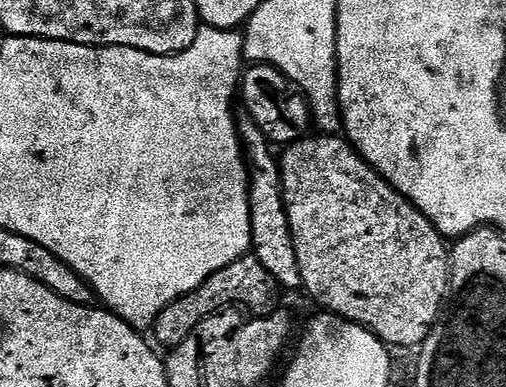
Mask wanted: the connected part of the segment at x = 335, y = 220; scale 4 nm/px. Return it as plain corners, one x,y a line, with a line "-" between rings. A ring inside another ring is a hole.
309,134
303,140
296,140
283,149
280,161
280,177
284,187
284,205
294,238
294,250
298,254
300,267
300,284
321,305
325,312
340,316
343,320
352,320
363,328
368,328
380,340
389,346
397,344
400,348
412,348
423,344
424,339
432,333
432,327
440,319
440,313
446,303
448,282
450,279
450,248
445,237
430,223
411,202
391,188
375,170
368,167
359,152
340,134

